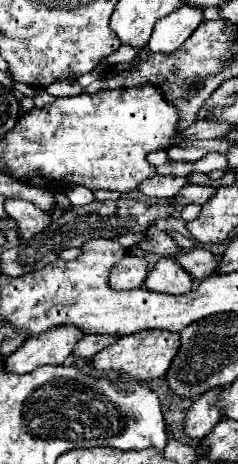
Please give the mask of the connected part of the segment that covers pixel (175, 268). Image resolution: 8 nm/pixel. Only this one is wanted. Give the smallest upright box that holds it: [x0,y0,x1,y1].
[144,256,192,294]

